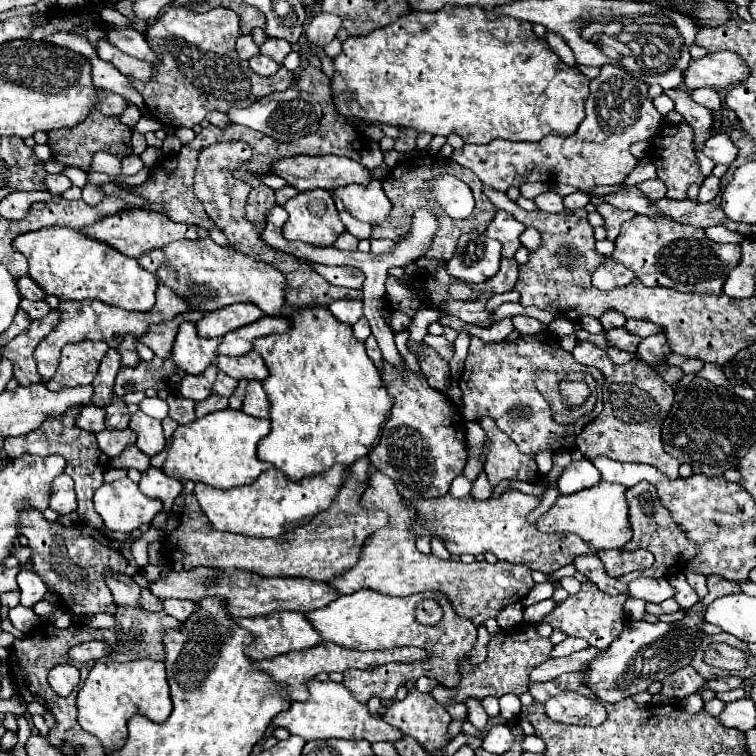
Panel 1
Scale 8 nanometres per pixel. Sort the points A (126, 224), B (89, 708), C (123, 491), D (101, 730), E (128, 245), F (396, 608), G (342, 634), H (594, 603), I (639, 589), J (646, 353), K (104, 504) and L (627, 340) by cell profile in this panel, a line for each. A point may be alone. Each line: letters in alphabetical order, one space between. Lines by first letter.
A E
B D
C K
F G
H
I
J
L

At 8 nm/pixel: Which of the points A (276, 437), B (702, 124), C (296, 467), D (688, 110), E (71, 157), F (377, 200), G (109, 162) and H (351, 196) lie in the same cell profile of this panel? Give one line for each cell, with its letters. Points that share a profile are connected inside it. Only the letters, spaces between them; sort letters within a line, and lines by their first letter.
A C
B D
E
F H
G

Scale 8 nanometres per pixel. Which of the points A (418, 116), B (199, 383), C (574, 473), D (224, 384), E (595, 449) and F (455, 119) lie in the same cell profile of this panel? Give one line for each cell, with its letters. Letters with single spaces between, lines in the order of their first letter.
A F
B
C
D
E

